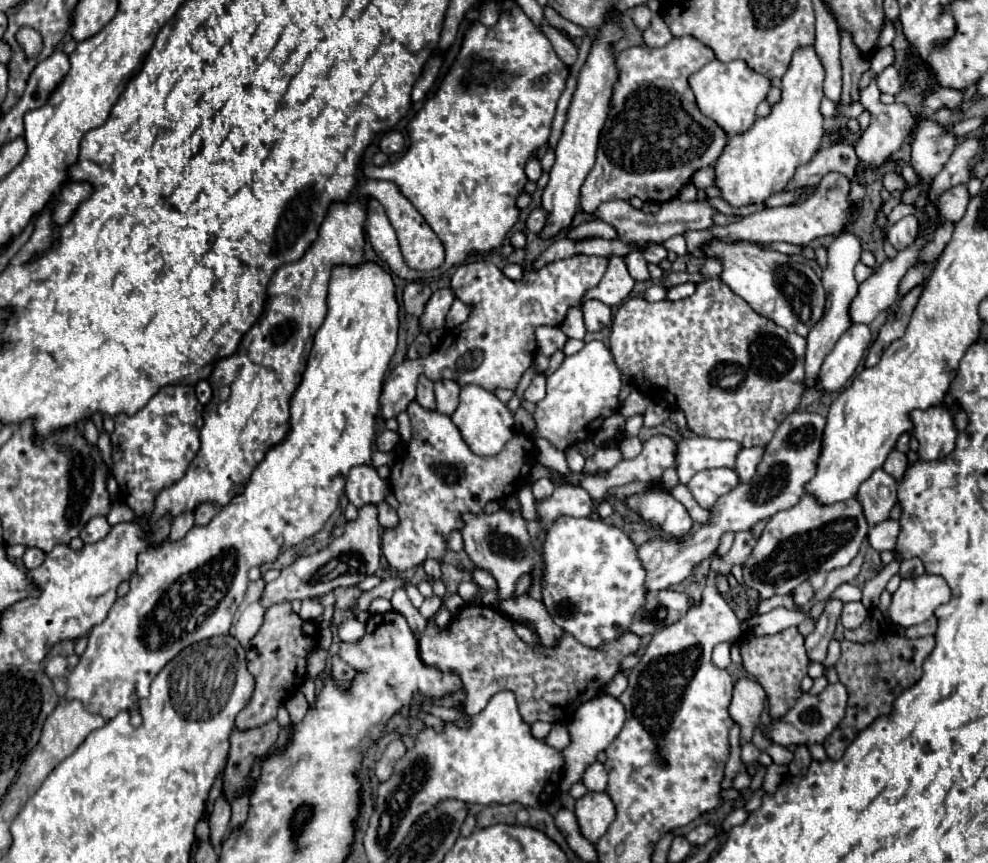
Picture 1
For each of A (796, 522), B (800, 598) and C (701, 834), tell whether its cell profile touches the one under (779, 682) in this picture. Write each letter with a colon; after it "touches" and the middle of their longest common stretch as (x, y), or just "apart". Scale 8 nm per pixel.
A: apart
B: apart
C: apart

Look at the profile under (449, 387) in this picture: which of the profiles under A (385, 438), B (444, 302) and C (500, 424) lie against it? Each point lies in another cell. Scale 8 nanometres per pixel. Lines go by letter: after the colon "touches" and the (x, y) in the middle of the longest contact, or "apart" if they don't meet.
A: apart
B: apart
C: touches (458, 403)

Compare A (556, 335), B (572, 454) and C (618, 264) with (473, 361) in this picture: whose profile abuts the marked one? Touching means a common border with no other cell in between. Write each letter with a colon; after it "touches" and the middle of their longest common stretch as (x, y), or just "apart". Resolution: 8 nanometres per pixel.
A: touches (537, 328)
B: apart
C: touches (600, 279)

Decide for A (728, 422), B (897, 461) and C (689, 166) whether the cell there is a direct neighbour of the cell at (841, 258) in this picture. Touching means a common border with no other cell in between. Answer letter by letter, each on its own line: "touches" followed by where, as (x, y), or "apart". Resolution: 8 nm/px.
A: touches (804, 364)
B: apart
C: apart

